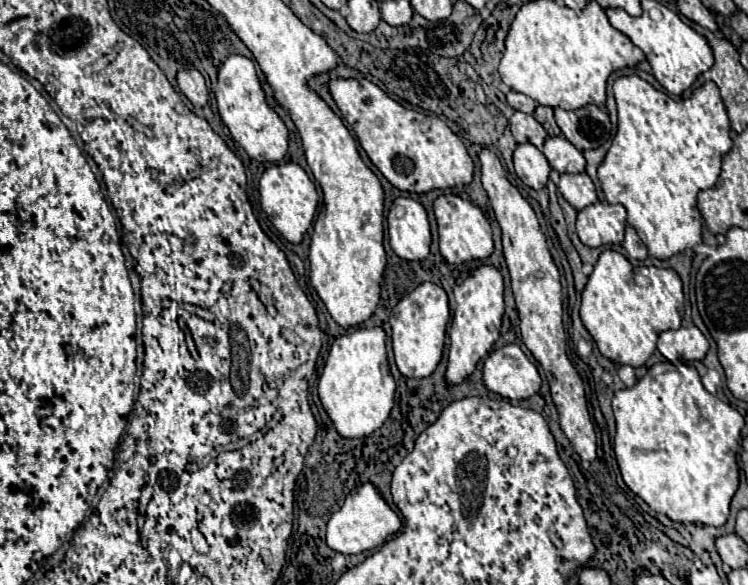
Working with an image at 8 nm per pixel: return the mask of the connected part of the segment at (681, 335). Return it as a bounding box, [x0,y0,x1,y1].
[657,328,708,364]

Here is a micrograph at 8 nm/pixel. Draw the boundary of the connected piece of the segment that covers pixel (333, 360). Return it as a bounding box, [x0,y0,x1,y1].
[318,328,396,438]

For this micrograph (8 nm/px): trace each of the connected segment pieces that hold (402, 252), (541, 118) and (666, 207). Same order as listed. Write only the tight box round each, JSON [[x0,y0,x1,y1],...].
[[388,198,430,260],[534,104,562,136],[598,74,732,260]]

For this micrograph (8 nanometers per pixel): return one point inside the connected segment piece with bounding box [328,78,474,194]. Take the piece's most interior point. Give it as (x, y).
(416, 152)

